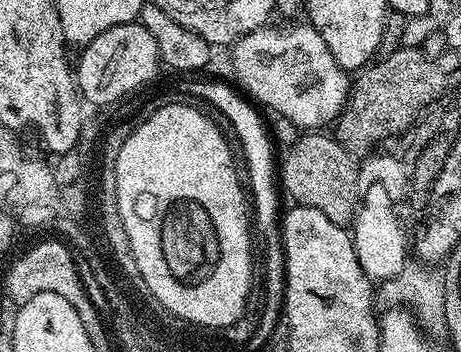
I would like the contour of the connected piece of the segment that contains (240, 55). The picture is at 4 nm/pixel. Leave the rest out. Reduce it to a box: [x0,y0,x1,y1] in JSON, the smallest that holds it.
[206,24,352,131]

